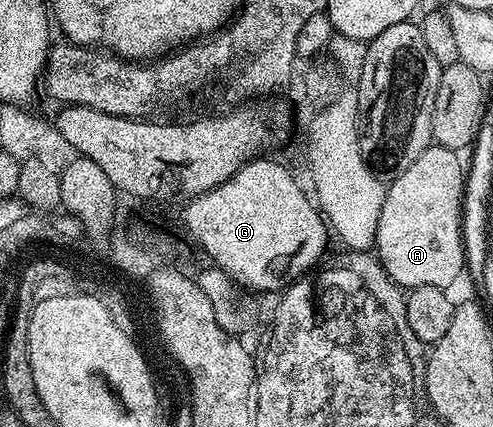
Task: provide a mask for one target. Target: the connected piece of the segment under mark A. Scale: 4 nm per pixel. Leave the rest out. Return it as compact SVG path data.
M431 145L424 149L424 153L420 153L420 157L416 157L416 161L412 161L412 165L408 165L408 169L404 169L393 179L389 180L386 196L384 197L384 205L380 209L380 221L376 225L376 237L374 238L374 247L378 255L382 258L382 267L402 286L402 289L411 287L419 287L420 285L436 285L437 287L453 288L452 285L461 275L464 275L464 264L466 261L465 249L462 239L462 208L463 208L463 192L464 192L464 159L459 152Z

